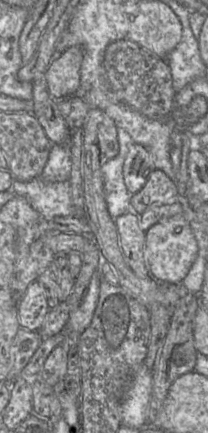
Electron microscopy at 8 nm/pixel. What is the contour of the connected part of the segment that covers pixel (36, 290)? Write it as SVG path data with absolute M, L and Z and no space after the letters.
M37 281L32 282L18 305L18 321L21 327L38 331L49 312L47 294Z

